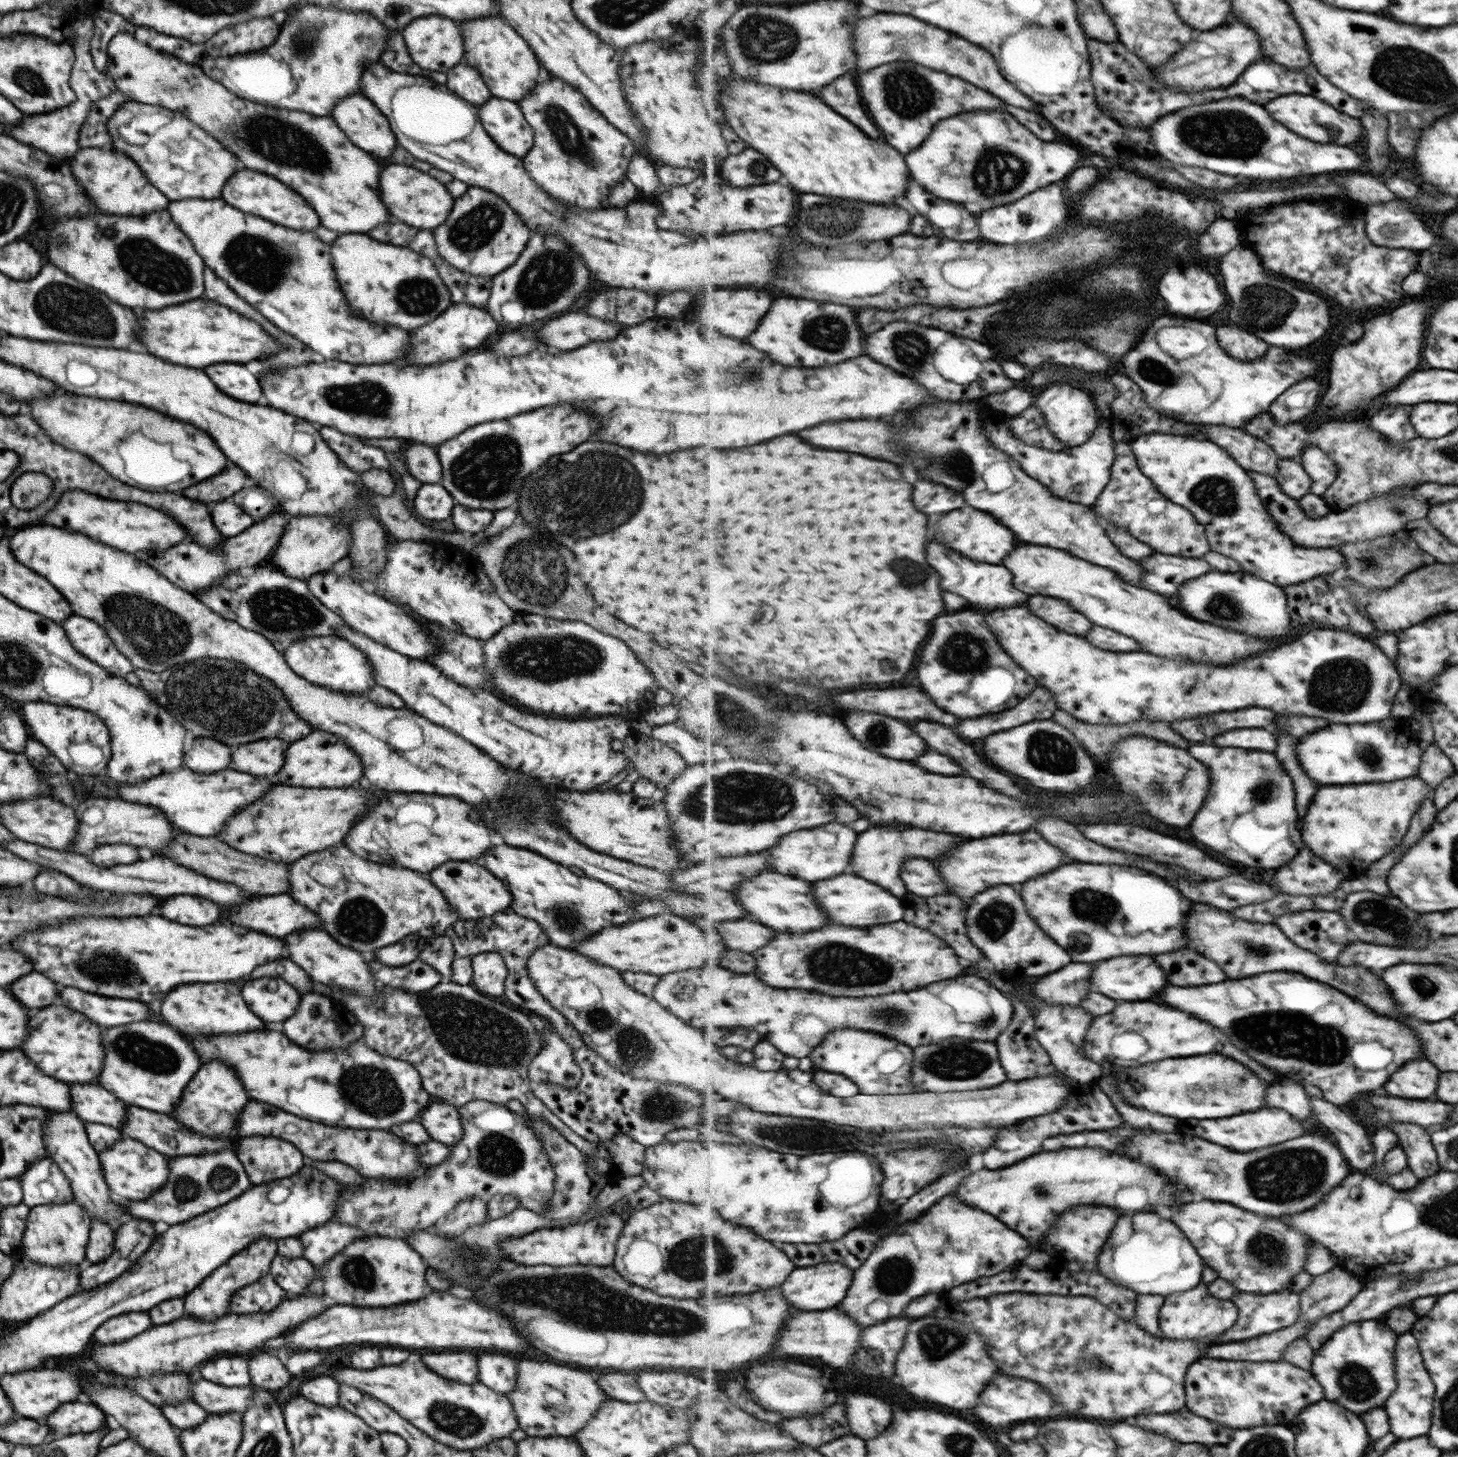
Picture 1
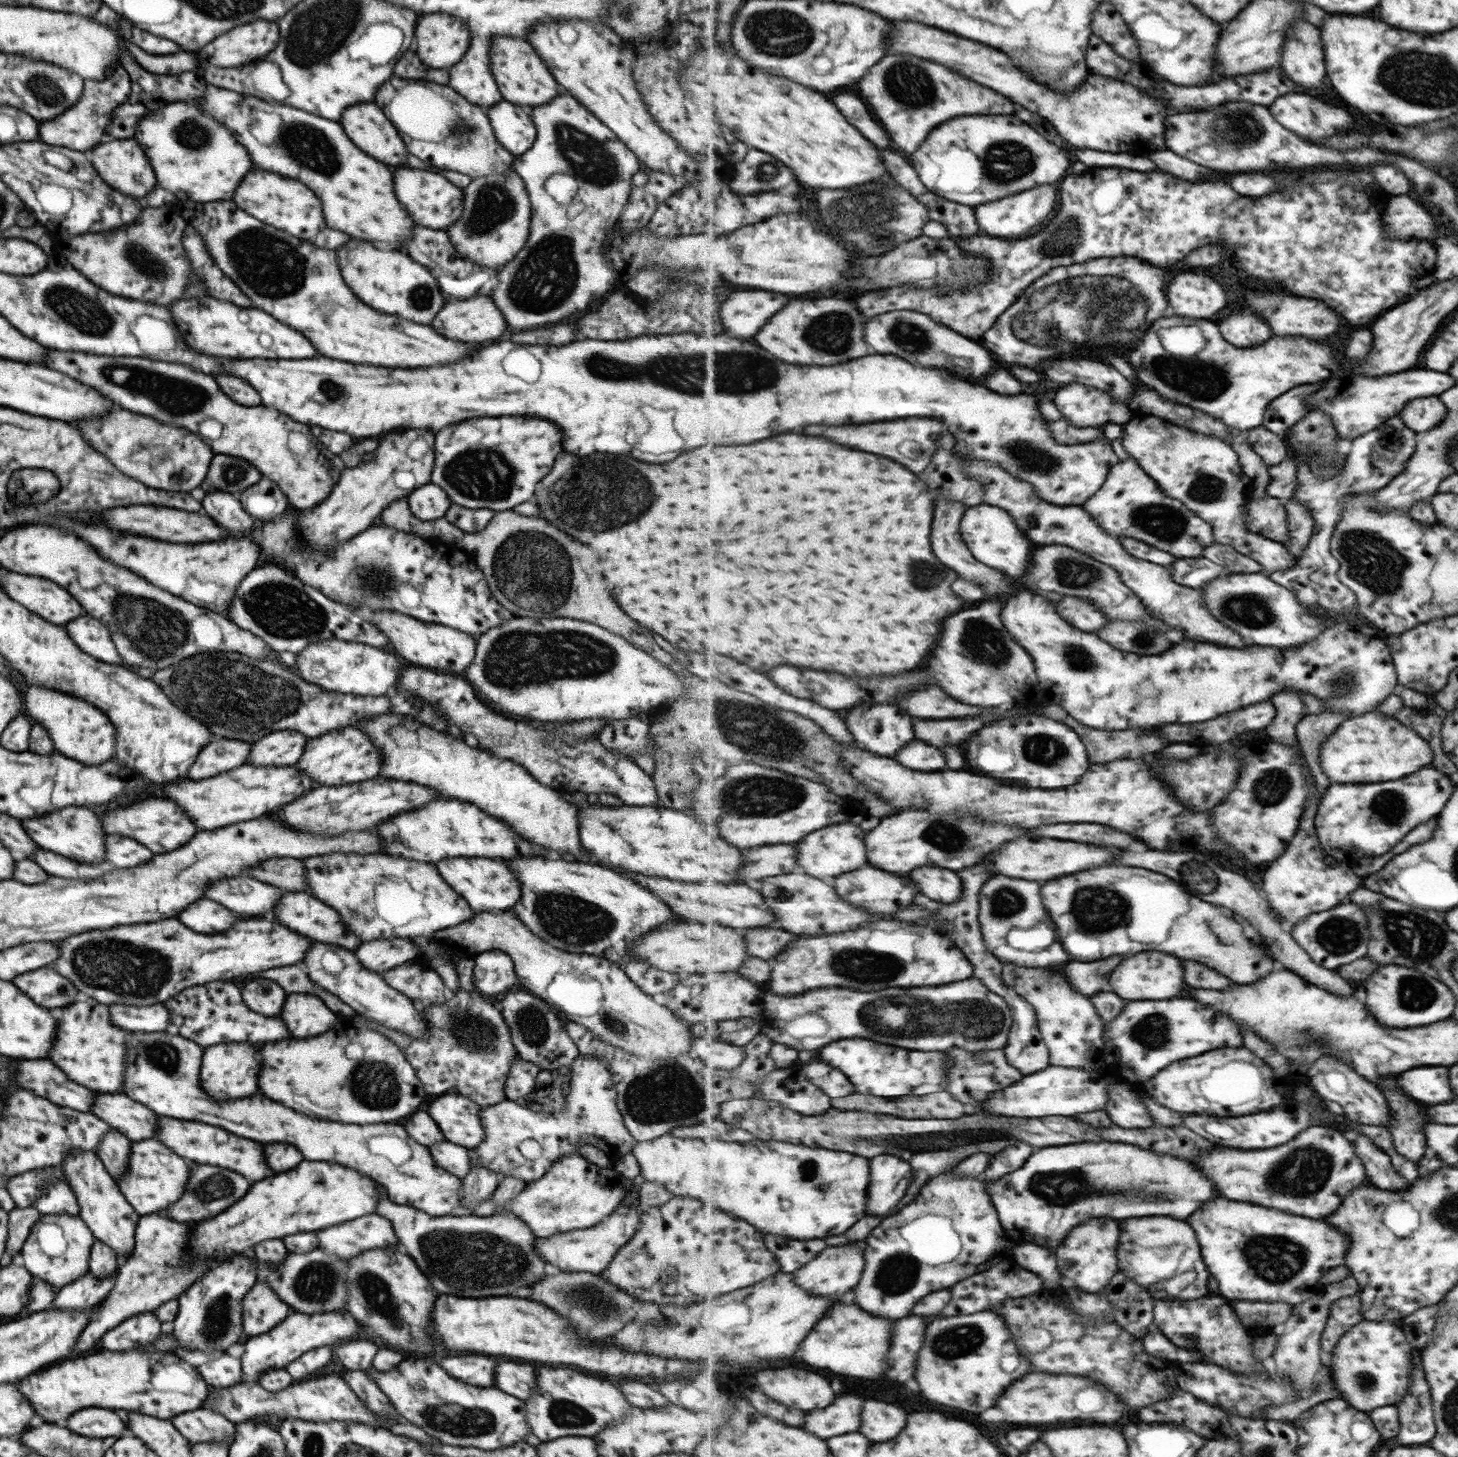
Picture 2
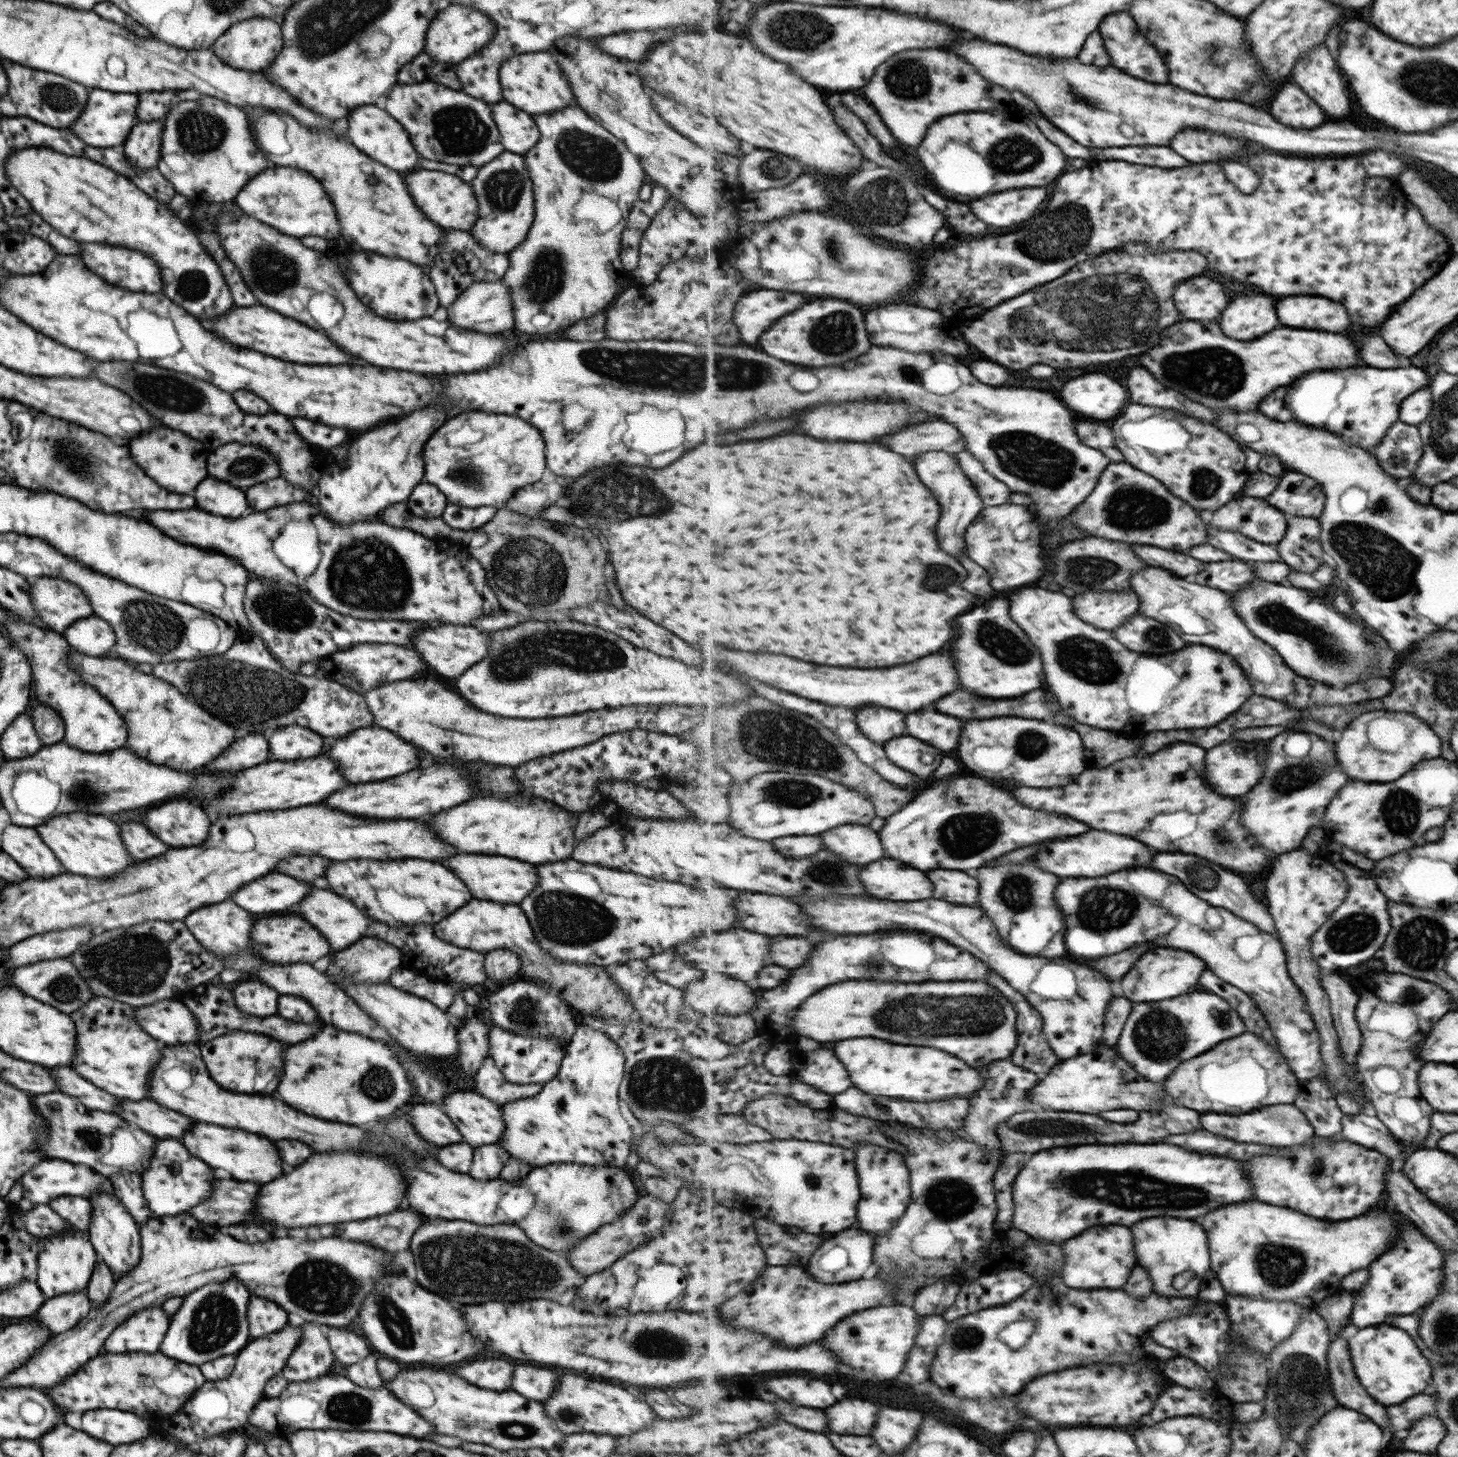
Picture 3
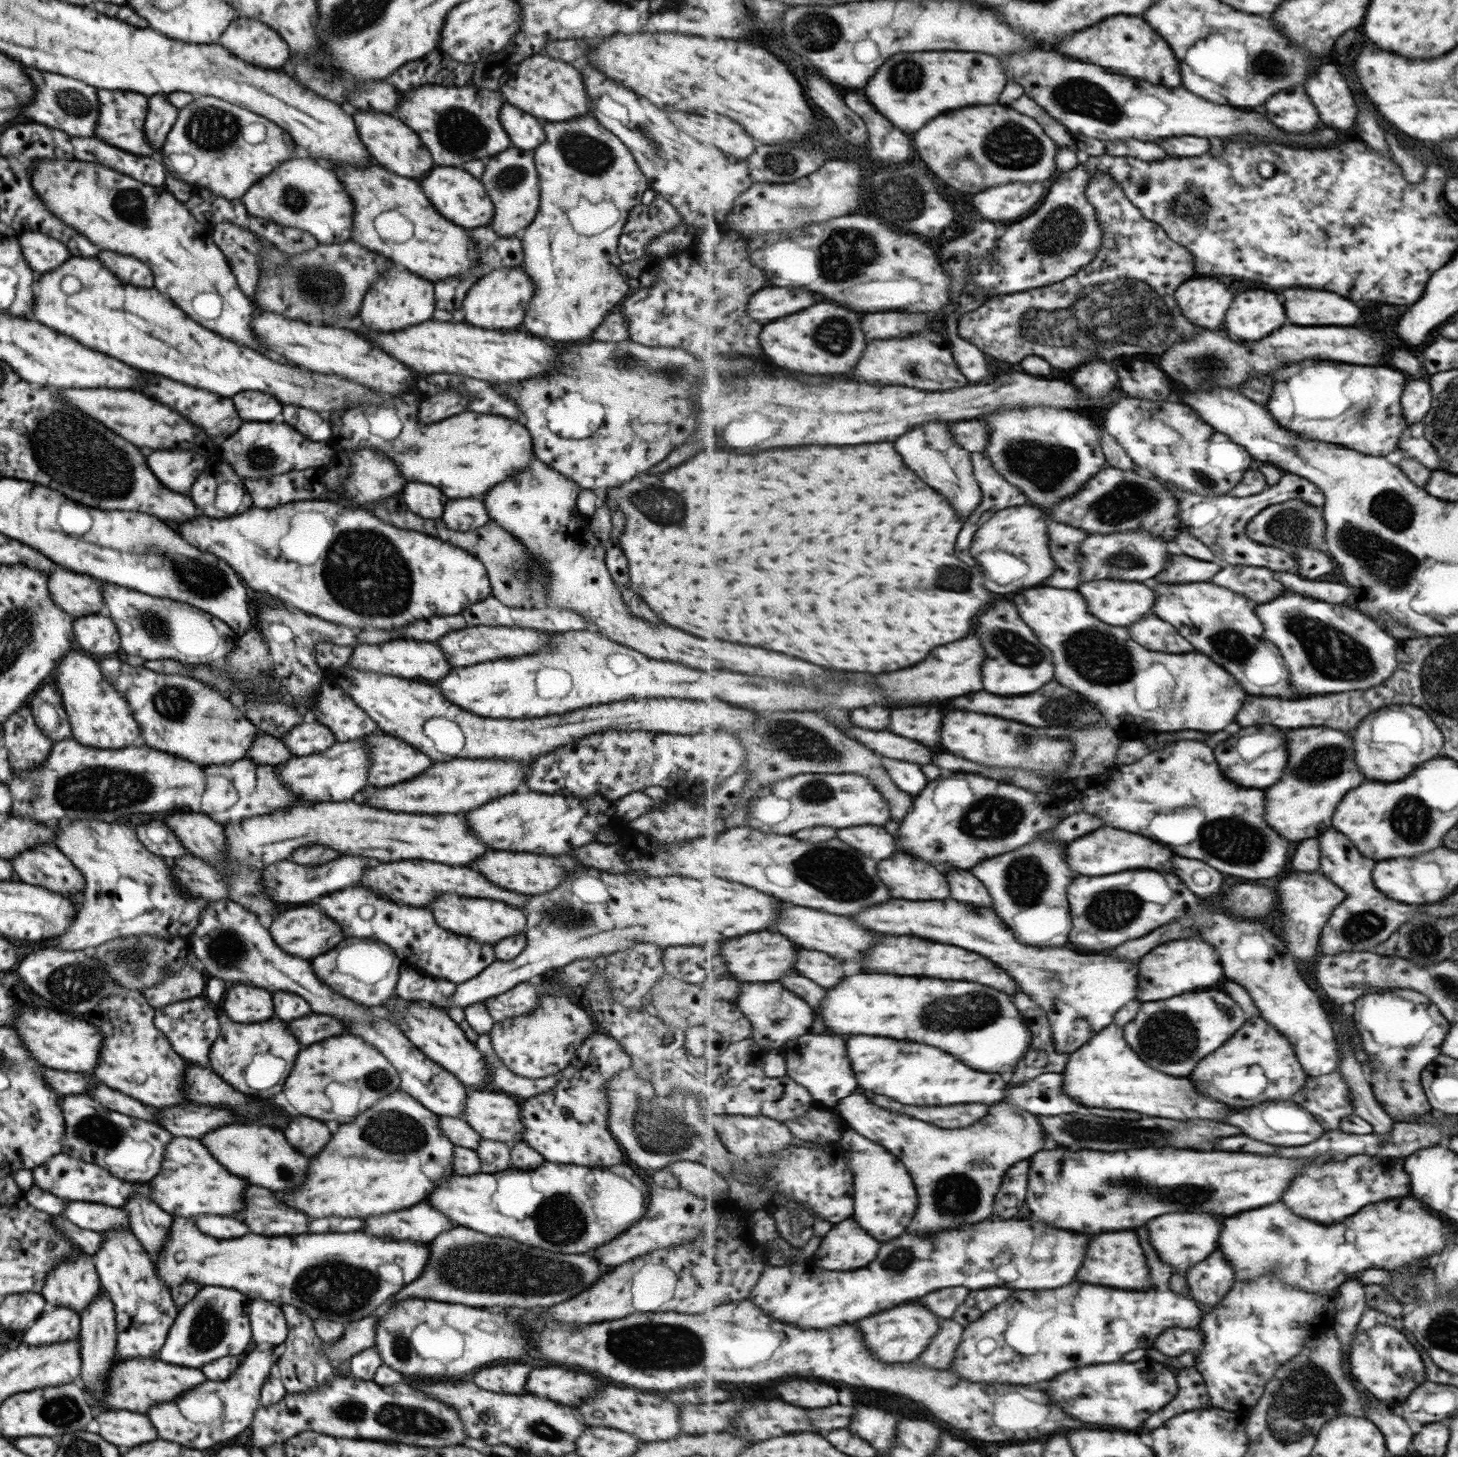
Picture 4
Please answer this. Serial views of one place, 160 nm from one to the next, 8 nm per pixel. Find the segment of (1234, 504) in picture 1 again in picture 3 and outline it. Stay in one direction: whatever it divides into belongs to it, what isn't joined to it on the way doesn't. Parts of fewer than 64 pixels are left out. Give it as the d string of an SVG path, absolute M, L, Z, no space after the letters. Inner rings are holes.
M1129 402L1124 412L1110 425L1124 461L1160 479L1173 494L1185 498L1193 508L1216 511L1243 496L1241 490L1251 475L1248 455L1217 424L1189 418L1175 410Z

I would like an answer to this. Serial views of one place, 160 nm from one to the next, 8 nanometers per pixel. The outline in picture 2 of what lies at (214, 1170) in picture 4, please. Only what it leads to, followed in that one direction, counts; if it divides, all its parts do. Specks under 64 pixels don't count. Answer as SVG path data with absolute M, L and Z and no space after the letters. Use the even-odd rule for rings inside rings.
M153 1138L130 1141L128 1165L122 1177L116 1180L116 1185L137 1215L161 1213L167 1206L175 1204L185 1190L189 1164Z

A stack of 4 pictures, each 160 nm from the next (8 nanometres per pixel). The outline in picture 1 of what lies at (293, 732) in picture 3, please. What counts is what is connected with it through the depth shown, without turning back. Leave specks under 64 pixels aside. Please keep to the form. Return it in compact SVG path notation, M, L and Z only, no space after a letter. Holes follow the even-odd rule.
M267 738L261 742L249 742L249 744L239 744L232 748L231 762L227 768L236 770L237 772L245 772L251 776L277 776L275 772L281 768L285 756L283 752L287 750L290 742L275 740L275 738Z

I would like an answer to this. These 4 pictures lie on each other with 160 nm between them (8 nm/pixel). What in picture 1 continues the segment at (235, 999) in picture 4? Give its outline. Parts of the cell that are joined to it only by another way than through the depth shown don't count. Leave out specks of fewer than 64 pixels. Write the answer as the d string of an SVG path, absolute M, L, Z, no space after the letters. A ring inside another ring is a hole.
M257 978L241 986L241 996L249 1010L265 1022L287 1020L299 1005L299 994L281 978Z

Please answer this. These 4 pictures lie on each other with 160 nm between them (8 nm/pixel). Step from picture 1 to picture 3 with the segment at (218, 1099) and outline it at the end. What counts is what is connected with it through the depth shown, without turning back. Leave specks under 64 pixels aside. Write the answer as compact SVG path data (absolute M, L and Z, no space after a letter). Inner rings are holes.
M232 1030L202 1043L199 1047L207 1074L222 1089L231 1090L234 1093L251 1094L257 1070L267 1070L269 1066L273 1066L277 1072L281 1070L281 1044L273 1038L255 1034L255 1032ZM251 1064L255 1066L255 1076L253 1078L251 1078Z

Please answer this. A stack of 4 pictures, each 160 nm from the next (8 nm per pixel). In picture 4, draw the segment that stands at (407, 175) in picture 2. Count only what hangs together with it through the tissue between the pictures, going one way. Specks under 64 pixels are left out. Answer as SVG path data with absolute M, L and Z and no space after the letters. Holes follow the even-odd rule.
M443 166L443 168L433 168L431 172L427 172L427 176L423 176L423 180L419 182L423 194L427 196L427 200L433 204L433 208L457 226L463 228L483 227L490 223L494 210L492 202L485 194L483 185L479 180L475 180L473 176L465 174L465 170L457 170L457 167Z

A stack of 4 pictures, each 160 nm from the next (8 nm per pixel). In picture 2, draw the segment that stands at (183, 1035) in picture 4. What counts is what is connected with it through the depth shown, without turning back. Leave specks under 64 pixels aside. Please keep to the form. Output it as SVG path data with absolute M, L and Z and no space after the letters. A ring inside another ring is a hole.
M161 1003L150 1006L109 1004L107 1009L109 1020L129 1033L174 1031L170 1024L170 1012Z

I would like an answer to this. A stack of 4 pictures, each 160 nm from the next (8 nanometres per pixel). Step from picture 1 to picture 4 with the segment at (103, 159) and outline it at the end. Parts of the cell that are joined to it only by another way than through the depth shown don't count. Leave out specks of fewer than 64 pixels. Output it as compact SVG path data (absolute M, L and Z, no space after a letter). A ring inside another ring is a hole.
M165 94L149 96L146 117L143 123L144 139L152 148L161 148L166 134L176 122L177 108L166 101Z

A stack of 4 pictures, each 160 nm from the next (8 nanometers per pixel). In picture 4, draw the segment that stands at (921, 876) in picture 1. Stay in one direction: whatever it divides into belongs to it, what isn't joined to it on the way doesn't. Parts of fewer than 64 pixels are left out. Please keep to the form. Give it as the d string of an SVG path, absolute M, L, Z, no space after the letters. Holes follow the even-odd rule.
M955 869L955 872L949 872L945 876L949 878L951 894L955 900L975 906L993 906L993 898L989 896L989 890L968 870Z

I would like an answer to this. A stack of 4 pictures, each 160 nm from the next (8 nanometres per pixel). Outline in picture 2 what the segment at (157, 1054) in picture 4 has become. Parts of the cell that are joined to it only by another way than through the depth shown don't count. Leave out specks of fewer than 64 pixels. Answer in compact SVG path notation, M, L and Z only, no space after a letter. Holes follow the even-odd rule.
M92 998L65 1006L63 1010L59 1010L55 1026L57 1032L53 1046L49 1048L47 1056L49 1062L53 1062L75 1084L81 1084L89 1090L99 1090L99 1092L121 1090L125 1068L124 1042L129 1032L115 1026L109 1020L107 1006L97 1003Z

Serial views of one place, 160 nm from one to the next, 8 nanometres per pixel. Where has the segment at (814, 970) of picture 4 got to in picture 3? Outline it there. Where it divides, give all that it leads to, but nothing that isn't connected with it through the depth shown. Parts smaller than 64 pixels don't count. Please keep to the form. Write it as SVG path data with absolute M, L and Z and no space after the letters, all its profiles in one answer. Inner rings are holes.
M777 936L777 938L773 938L771 958L779 966L797 968L807 962L807 956L811 954L811 950L813 950L813 944L807 938Z

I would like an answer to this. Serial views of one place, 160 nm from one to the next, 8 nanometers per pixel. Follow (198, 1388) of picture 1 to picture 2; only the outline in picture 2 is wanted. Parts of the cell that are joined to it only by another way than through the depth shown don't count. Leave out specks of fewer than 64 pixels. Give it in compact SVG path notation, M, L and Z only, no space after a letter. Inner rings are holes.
M325 1375L323 1378L314 1378L299 1383L292 1382L279 1392L266 1391L258 1383L254 1385L243 1383L220 1389L209 1386L204 1402L210 1406L216 1406L217 1413L235 1424L254 1418L270 1418L271 1416L283 1418L291 1415L315 1422L356 1422L375 1428L384 1428L384 1420L380 1420L376 1414L369 1412L349 1390L345 1381L333 1375Z

